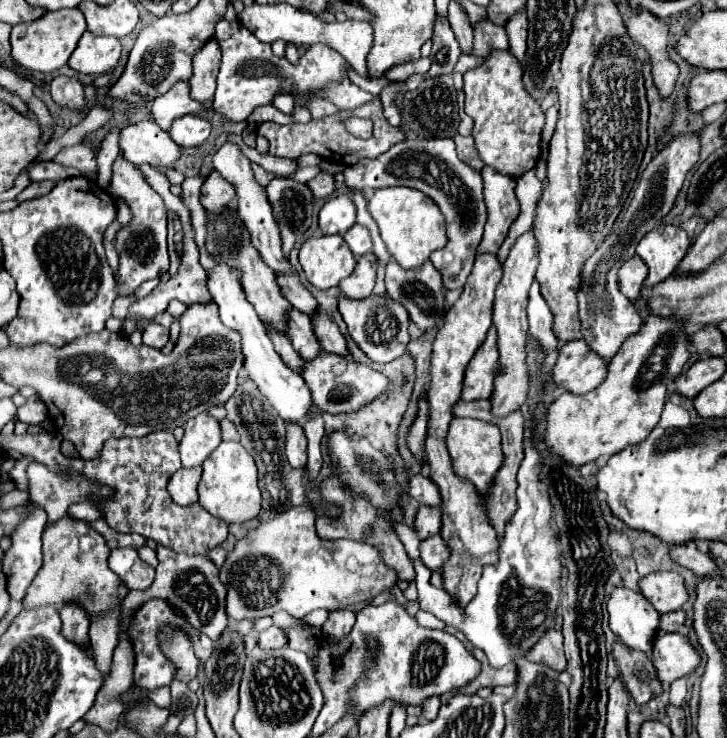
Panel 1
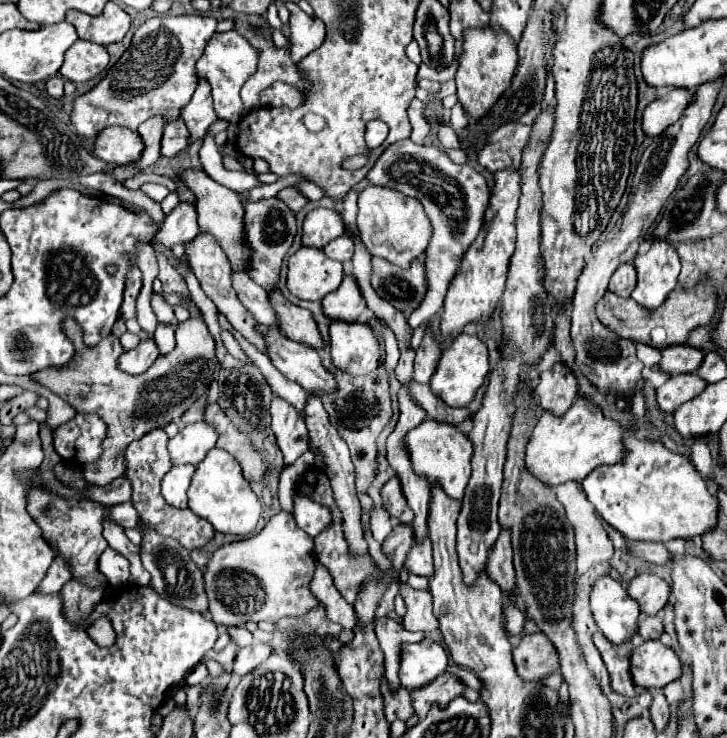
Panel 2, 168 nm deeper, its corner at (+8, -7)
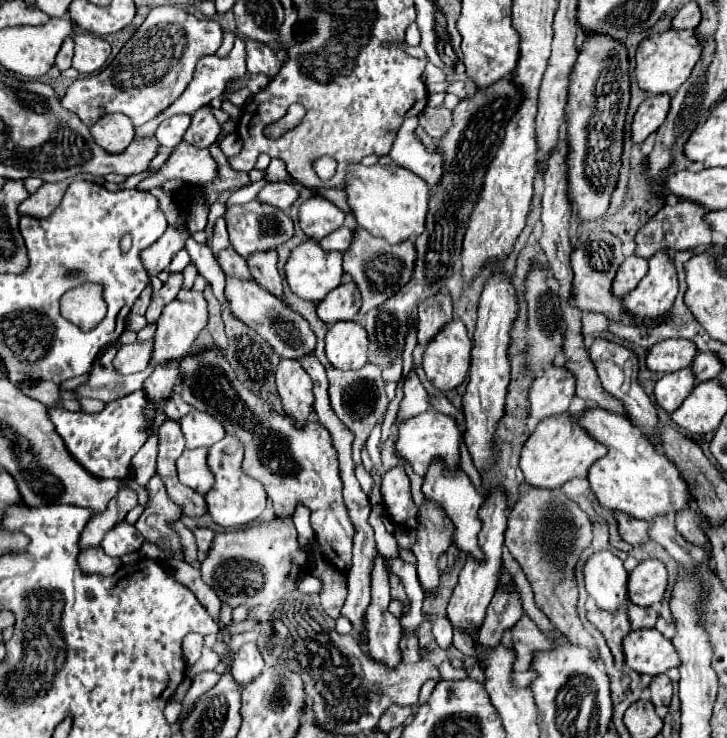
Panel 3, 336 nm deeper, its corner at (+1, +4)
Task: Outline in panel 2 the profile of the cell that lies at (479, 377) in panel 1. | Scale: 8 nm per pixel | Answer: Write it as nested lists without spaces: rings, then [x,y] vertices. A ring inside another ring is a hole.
[[[460,333],[442,351],[436,373],[430,379],[430,389],[434,395],[438,395],[450,407],[466,407],[474,399],[486,373],[488,373],[488,349],[486,349],[486,345],[478,337]]]

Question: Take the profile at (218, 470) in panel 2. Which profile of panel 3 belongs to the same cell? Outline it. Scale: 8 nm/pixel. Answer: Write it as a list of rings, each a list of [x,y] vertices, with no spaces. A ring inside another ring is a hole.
[[[225,436],[219,444],[213,444],[209,448],[207,464],[209,464],[209,470],[215,478],[215,484],[205,494],[205,502],[207,502],[207,508],[209,508],[213,522],[219,526],[239,528],[239,526],[251,524],[265,510],[267,494],[263,492],[263,486],[257,480],[253,480],[251,476],[247,476],[243,472],[241,460],[243,460],[243,444],[237,440],[237,436]]]

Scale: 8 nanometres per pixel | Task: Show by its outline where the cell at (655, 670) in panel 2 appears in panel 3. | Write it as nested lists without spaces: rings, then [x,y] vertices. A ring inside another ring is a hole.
[[[655,628],[651,630],[633,630],[627,640],[623,640],[625,648],[625,664],[649,676],[665,674],[669,668],[677,668],[681,664],[679,654],[671,640],[667,640]]]

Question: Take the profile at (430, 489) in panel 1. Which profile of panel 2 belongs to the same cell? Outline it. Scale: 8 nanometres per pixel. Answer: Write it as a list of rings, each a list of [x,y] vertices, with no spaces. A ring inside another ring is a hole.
[[[392,477],[380,491],[382,495],[382,501],[384,501],[384,509],[396,517],[400,523],[404,525],[410,525],[414,515],[412,511],[406,507],[406,501],[404,501],[404,495],[402,495],[402,487],[400,487],[400,481],[396,477]]]

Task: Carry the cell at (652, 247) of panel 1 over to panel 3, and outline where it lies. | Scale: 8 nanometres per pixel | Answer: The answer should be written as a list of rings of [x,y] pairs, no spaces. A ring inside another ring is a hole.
[[[661,250],[649,258],[649,272],[633,292],[625,296],[625,310],[635,318],[657,318],[671,310],[679,280],[673,258]]]

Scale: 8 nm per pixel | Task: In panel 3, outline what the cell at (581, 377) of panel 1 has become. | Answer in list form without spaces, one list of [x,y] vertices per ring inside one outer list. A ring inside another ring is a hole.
[[[551,366],[543,376],[533,380],[529,388],[529,414],[543,420],[553,414],[563,414],[575,396],[575,376],[563,366]]]

